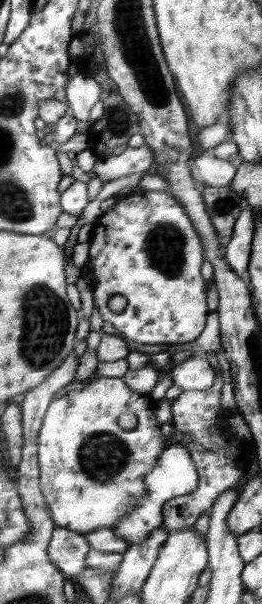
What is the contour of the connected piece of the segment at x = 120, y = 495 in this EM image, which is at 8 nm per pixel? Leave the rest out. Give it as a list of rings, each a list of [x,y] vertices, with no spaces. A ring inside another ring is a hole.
[[[92,376],[90,379],[87,379],[85,383],[81,383],[74,388],[71,388],[67,392],[58,394],[52,400],[45,412],[42,426],[38,433],[37,462],[39,463],[39,469],[41,469],[41,475],[43,475],[43,483],[41,483],[43,495],[45,495],[51,515],[53,515],[58,527],[64,527],[71,531],[81,532],[82,534],[86,534],[94,529],[99,529],[100,527],[113,528],[115,525],[118,525],[124,515],[127,515],[127,513],[132,510],[136,501],[146,494],[145,477],[157,465],[157,457],[159,457],[159,455],[163,453],[163,449],[165,449],[165,437],[161,435],[161,431],[159,431],[159,421],[155,419],[155,409],[157,409],[158,403],[159,401],[151,399],[150,392],[139,393],[138,391],[133,391],[130,387],[127,387],[127,384],[121,377],[103,376]],[[129,411],[133,411],[133,413],[137,415],[137,427],[125,431],[125,428],[117,423],[117,419],[119,419],[119,415],[129,413]]]

